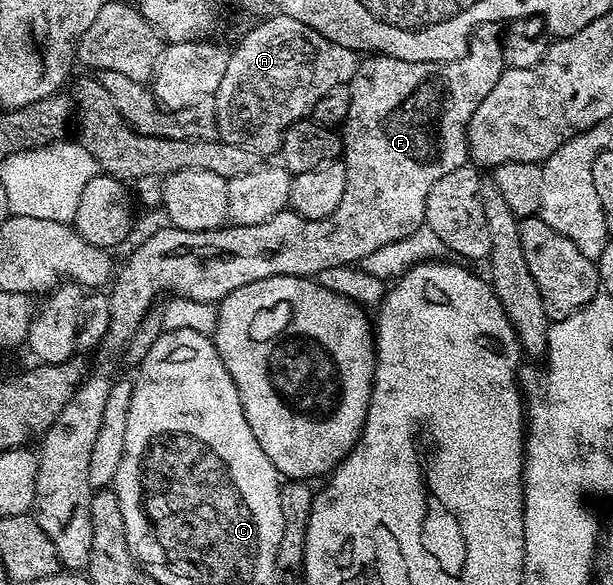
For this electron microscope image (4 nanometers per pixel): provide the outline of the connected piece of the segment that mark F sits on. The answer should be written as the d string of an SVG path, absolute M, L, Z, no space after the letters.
M483 23L473 31L466 53L449 63L402 61L379 53L369 54L359 60L356 75L350 82L350 113L342 124L342 162L346 169L346 193L342 193L342 201L338 201L338 209L334 209L330 217L307 219L291 209L285 209L258 225L245 227L225 225L214 231L187 231L164 225L161 231L142 240L121 267L119 264L110 283L112 291L107 292L110 301L110 327L94 349L96 363L94 359L88 378L76 390L74 397L66 401L66 409L58 413L58 421L54 421L54 425L50 425L50 429L44 432L39 440L40 449L38 448L36 456L36 492L32 498L31 510L38 525L42 525L46 537L54 541L54 549L58 549L58 557L65 568L84 569L88 566L92 544L90 501L94 494L90 483L90 453L93 452L94 441L98 441L98 429L102 429L106 401L117 378L116 362L122 359L129 341L136 335L136 330L144 326L146 313L153 310L155 303L152 302L163 291L169 291L167 294L172 297L219 304L234 289L242 289L242 285L250 285L266 277L315 277L322 269L359 264L370 257L374 249L382 249L382 245L390 245L390 241L410 237L414 229L425 226L426 197L430 197L430 189L434 189L434 184L441 177L446 177L446 173L454 173L454 169L469 162L470 117L474 117L474 109L478 109L478 105L486 101L490 89L498 85L498 77L506 69L502 57L503 40L501 24Z

